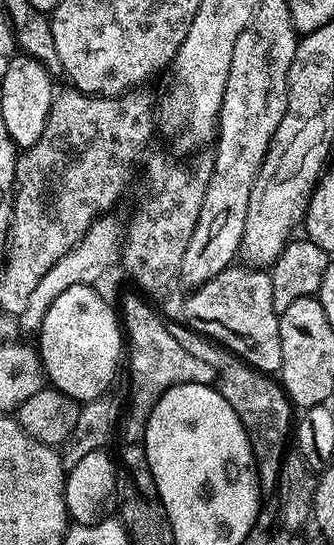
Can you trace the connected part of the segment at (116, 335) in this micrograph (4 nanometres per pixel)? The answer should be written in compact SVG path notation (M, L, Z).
M74 286L65 288L61 296L48 301L47 311L43 314L43 323L39 326L39 346L37 361L46 381L56 390L80 404L86 404L94 398L104 397L119 370L119 357L125 354L125 334L117 317L116 307L110 306L95 286Z

